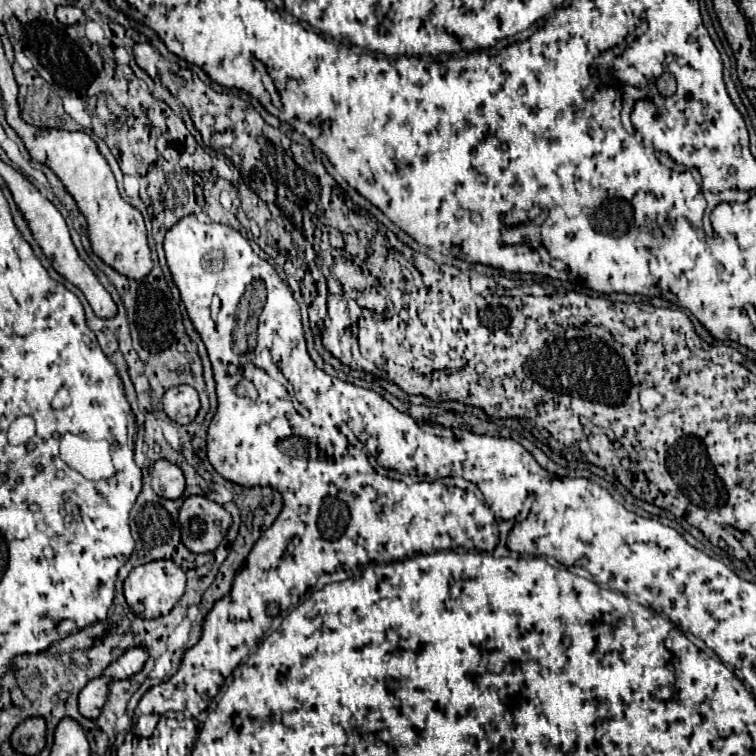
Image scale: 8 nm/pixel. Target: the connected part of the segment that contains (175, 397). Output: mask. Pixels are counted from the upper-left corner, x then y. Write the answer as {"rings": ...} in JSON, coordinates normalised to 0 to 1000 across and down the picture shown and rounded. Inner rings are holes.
{"rings":[[[238,509],[238,512],[228,512],[217,520],[214,525],[214,538],[217,546],[238,560],[238,562],[249,562],[251,557],[257,557],[262,541],[265,541],[265,528],[257,512],[249,509]]]}

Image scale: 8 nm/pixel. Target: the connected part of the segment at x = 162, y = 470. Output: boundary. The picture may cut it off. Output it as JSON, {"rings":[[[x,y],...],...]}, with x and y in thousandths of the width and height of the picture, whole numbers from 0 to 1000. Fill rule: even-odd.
{"rings":[[[212,607],[204,612],[204,623],[201,623],[201,647],[206,649],[206,655],[217,657],[217,660],[235,660],[243,652],[243,628],[238,623],[235,615]]]}

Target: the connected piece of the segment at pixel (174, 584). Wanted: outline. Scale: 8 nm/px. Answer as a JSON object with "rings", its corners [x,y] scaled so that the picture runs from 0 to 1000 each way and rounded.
{"rings":[[[225,739],[201,742],[193,747],[183,747],[172,755],[172,761],[164,766],[164,790],[177,813],[190,819],[204,819],[212,813],[225,811],[225,806],[238,795],[246,779],[246,761],[243,755]]]}

